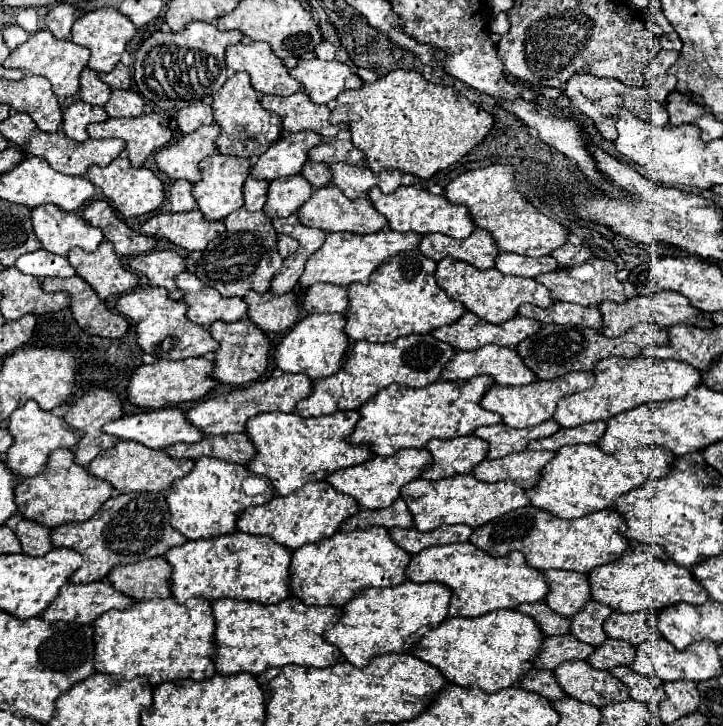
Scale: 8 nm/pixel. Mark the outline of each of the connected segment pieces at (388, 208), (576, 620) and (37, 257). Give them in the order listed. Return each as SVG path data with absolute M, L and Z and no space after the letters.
M377 186L369 190L369 200L373 206L389 220L391 230L395 232L419 232L419 234L431 234L441 232L451 238L467 238L475 230L475 222L471 222L471 214L467 214L467 206L455 206L453 202L447 202L443 196L435 196L423 188L417 186L401 186L393 194L383 194Z
M591 600L579 614L571 618L571 634L591 646L601 646L609 638L603 630L603 622L611 616L611 612L611 608Z
M43 248L37 252L23 254L15 262L15 266L23 274L31 274L35 278L47 278L47 276L69 278L69 276L75 276L75 268L67 262L67 256L55 256Z

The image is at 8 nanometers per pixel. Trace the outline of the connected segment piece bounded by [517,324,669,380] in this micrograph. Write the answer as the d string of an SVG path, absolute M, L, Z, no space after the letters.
M545 324L533 338L525 338L519 346L517 352L525 360L525 364L541 378L541 380L555 380L559 376L565 376L569 372L589 372L593 366L611 356L639 356L645 346L665 346L669 344L669 334L667 330L655 326L655 324L639 324L627 334L619 338L607 338L601 332L595 332L593 328L571 328L571 326L557 326L557 324Z

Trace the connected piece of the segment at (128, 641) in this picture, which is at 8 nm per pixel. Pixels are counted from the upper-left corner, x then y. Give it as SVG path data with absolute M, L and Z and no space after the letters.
M173 596L165 600L135 602L127 610L111 610L95 620L95 668L97 672L111 674L115 678L131 680L135 676L147 676L153 686L167 680L207 680L217 674L215 670L215 618L211 614L211 602L205 598L191 598L185 604L175 602Z

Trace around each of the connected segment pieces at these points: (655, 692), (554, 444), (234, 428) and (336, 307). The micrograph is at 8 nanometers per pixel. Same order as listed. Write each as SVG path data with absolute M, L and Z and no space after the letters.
M617 666L611 670L615 678L619 678L631 690L631 698L637 702L663 702L663 682L659 678L645 678L643 674L635 674L629 666Z
M589 422L585 426L577 428L561 428L557 434L543 438L543 440L533 440L529 444L529 450L553 450L557 452L559 448L567 444L597 444L599 438L605 434L607 424L605 422Z
M283 374L277 378L265 378L257 380L247 388L237 388L229 392L227 396L215 396L205 402L199 402L187 412L187 420L195 424L199 430L203 430L207 436L213 434L231 434L231 432L245 432L247 420L251 416L263 414L263 412L293 412L297 402L307 398L313 390L313 380L305 374Z
M315 284L307 290L303 298L303 308L313 314L313 312L337 312L345 314L349 306L347 298L347 288L345 286L335 286L335 284Z

